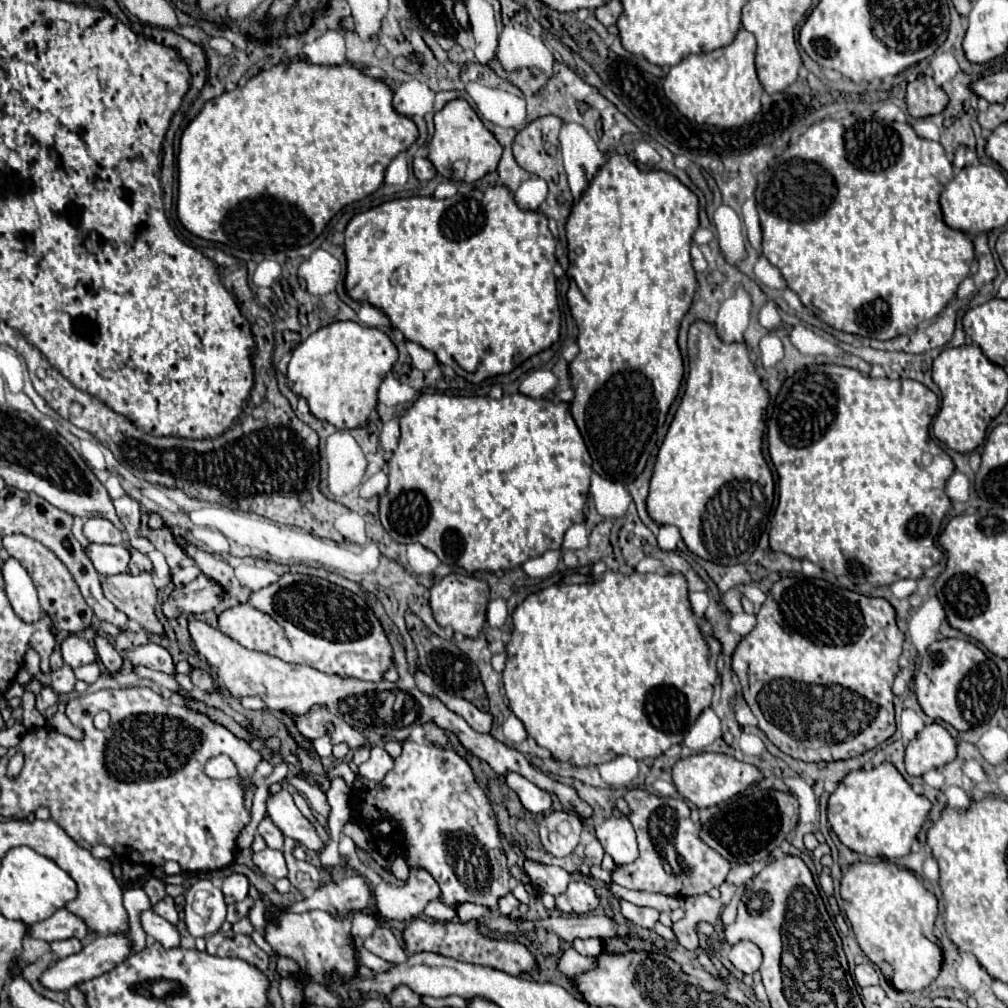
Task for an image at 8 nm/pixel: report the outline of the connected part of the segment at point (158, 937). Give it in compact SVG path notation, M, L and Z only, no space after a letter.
M152 910L142 912L142 928L148 936L152 936L156 942L160 942L164 948L176 948L180 946L180 932L174 924L164 920L162 916L156 916Z

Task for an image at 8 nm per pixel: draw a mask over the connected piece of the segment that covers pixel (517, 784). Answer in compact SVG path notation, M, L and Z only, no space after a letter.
M510 772L506 776L506 784L520 796L520 802L524 804L526 810L530 810L534 814L540 814L540 812L550 810L550 806L552 806L550 794L544 792L544 790L540 790L530 780L526 780L522 776L516 776L516 772Z

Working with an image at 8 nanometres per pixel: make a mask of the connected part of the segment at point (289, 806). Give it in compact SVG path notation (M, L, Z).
M280 790L278 794L268 798L268 814L274 820L274 824L284 832L284 836L294 838L310 852L320 854L326 848L314 824L306 816L302 816L302 812L296 808L288 790Z

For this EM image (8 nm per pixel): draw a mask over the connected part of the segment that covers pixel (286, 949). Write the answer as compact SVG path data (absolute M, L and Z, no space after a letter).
M304 912L280 916L278 924L266 926L266 940L278 956L290 956L300 964L300 974L312 982L326 984L326 974L336 968L346 976L358 970L356 950L350 938L350 920L336 920L326 912Z

